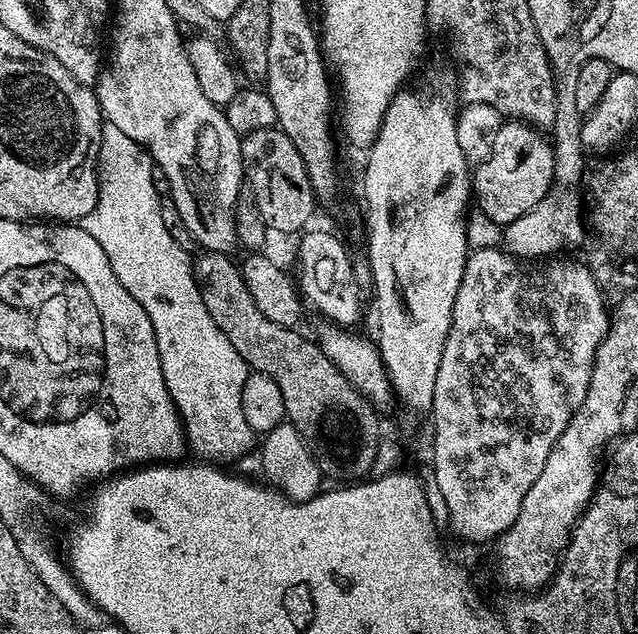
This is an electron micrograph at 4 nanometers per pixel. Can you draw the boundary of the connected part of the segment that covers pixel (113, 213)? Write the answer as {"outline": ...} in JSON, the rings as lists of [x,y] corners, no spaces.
{"outline":[[[102,122],[97,204],[91,213],[85,215],[83,226],[87,233],[91,233],[91,237],[95,237],[95,241],[99,241],[99,245],[103,245],[103,253],[107,253],[111,269],[115,269],[119,285],[123,285],[123,289],[127,289],[127,293],[131,293],[131,297],[143,305],[151,321],[165,384],[177,406],[177,412],[181,414],[188,446],[192,450],[194,447],[201,454],[198,456],[205,461],[236,461],[255,447],[255,432],[251,425],[247,425],[247,417],[243,417],[243,385],[251,370],[207,313],[196,287],[194,260],[190,252],[183,250],[179,241],[167,233],[167,225],[163,225],[162,196],[155,193],[155,184],[151,181],[154,166],[153,158],[145,148],[131,141],[131,137],[127,137],[127,133],[115,125]]]}

